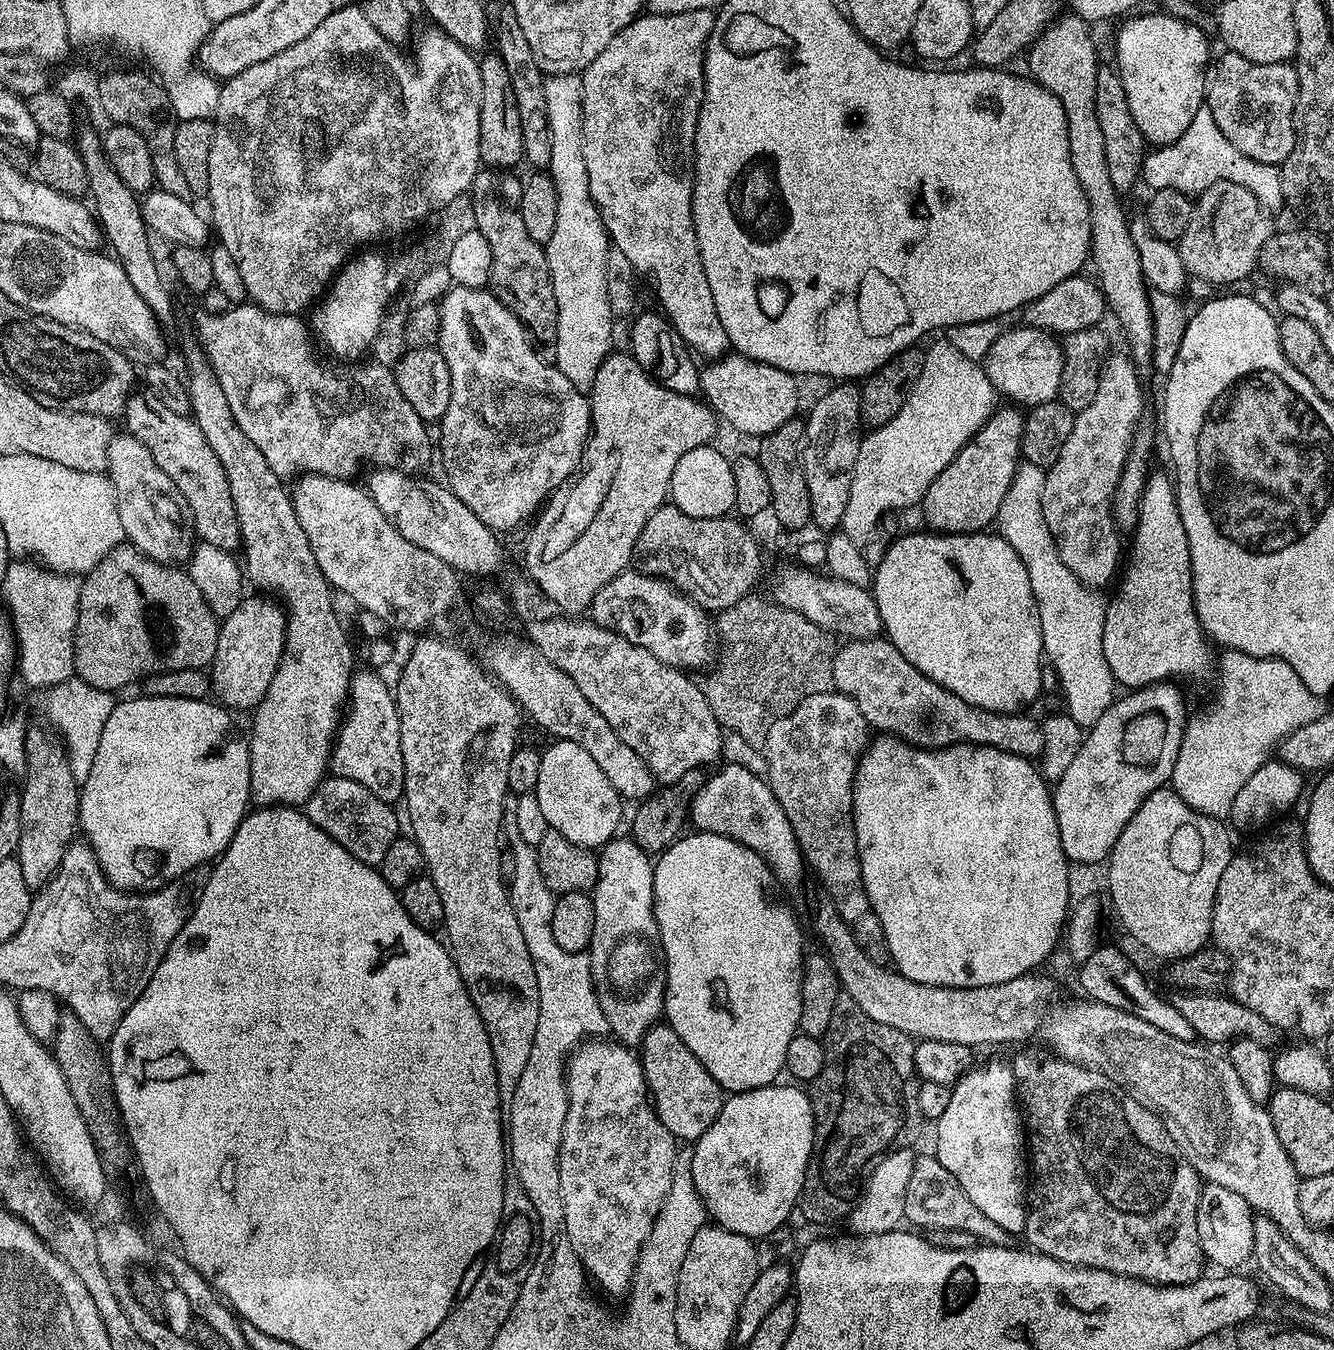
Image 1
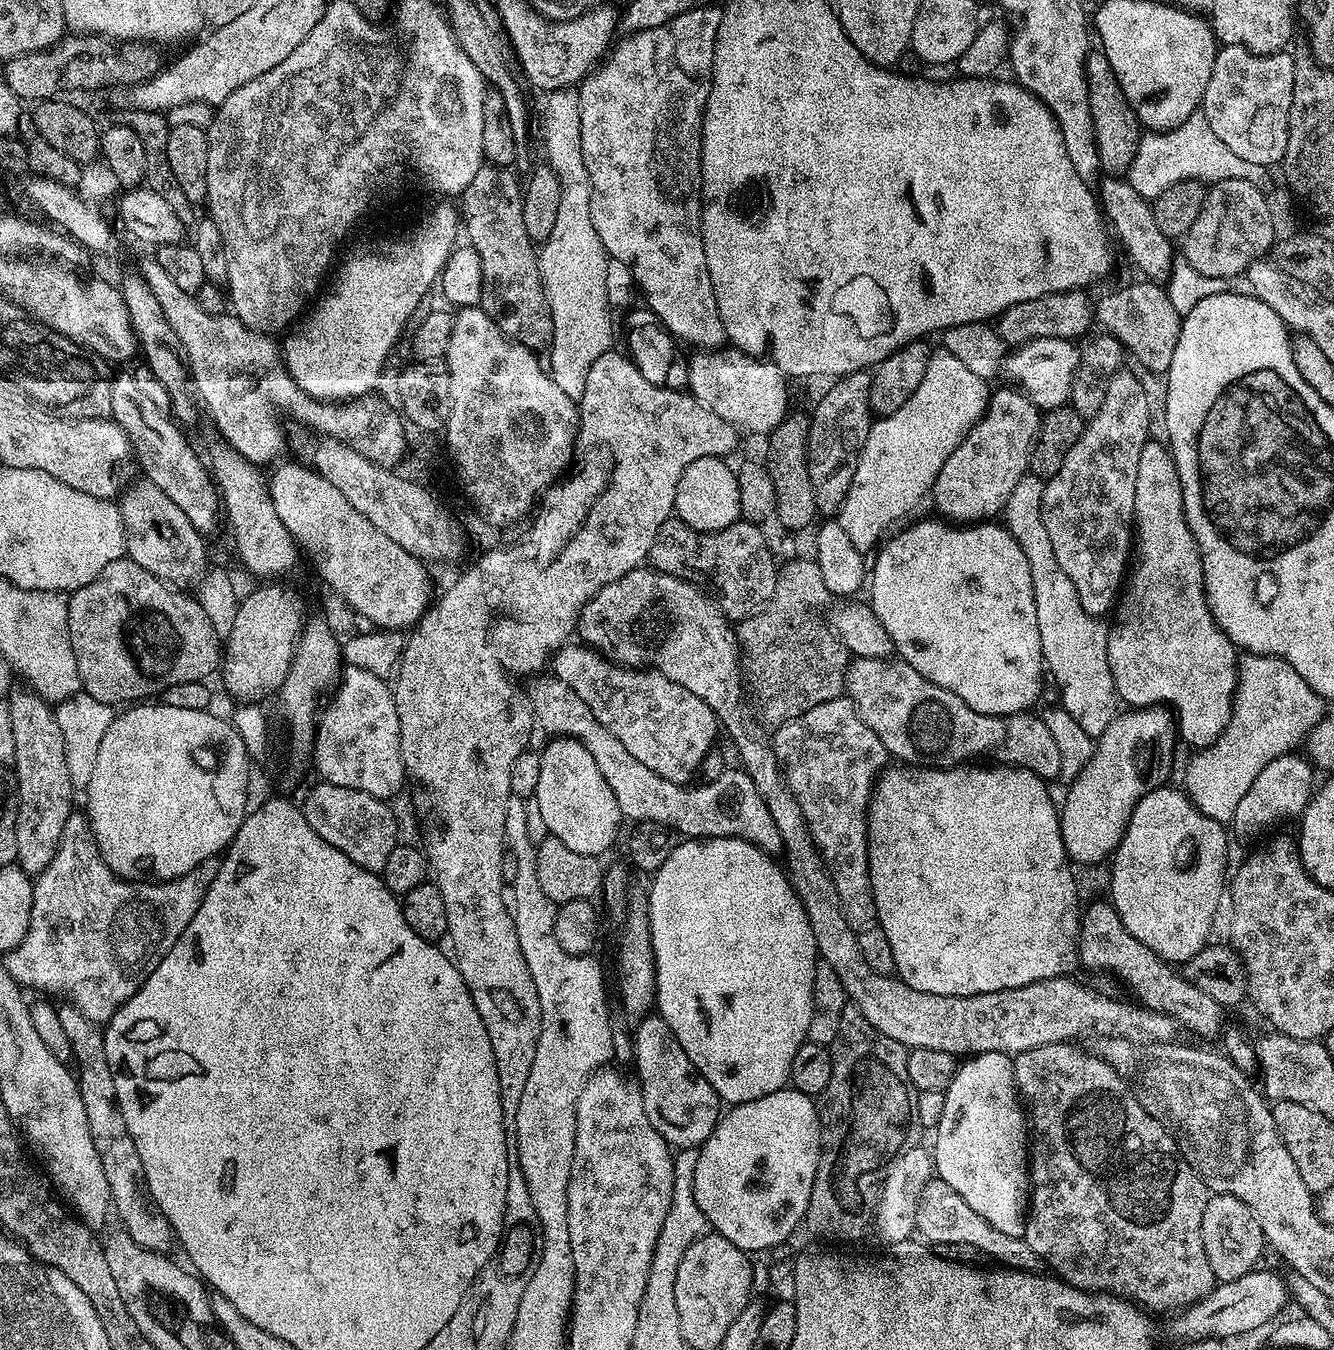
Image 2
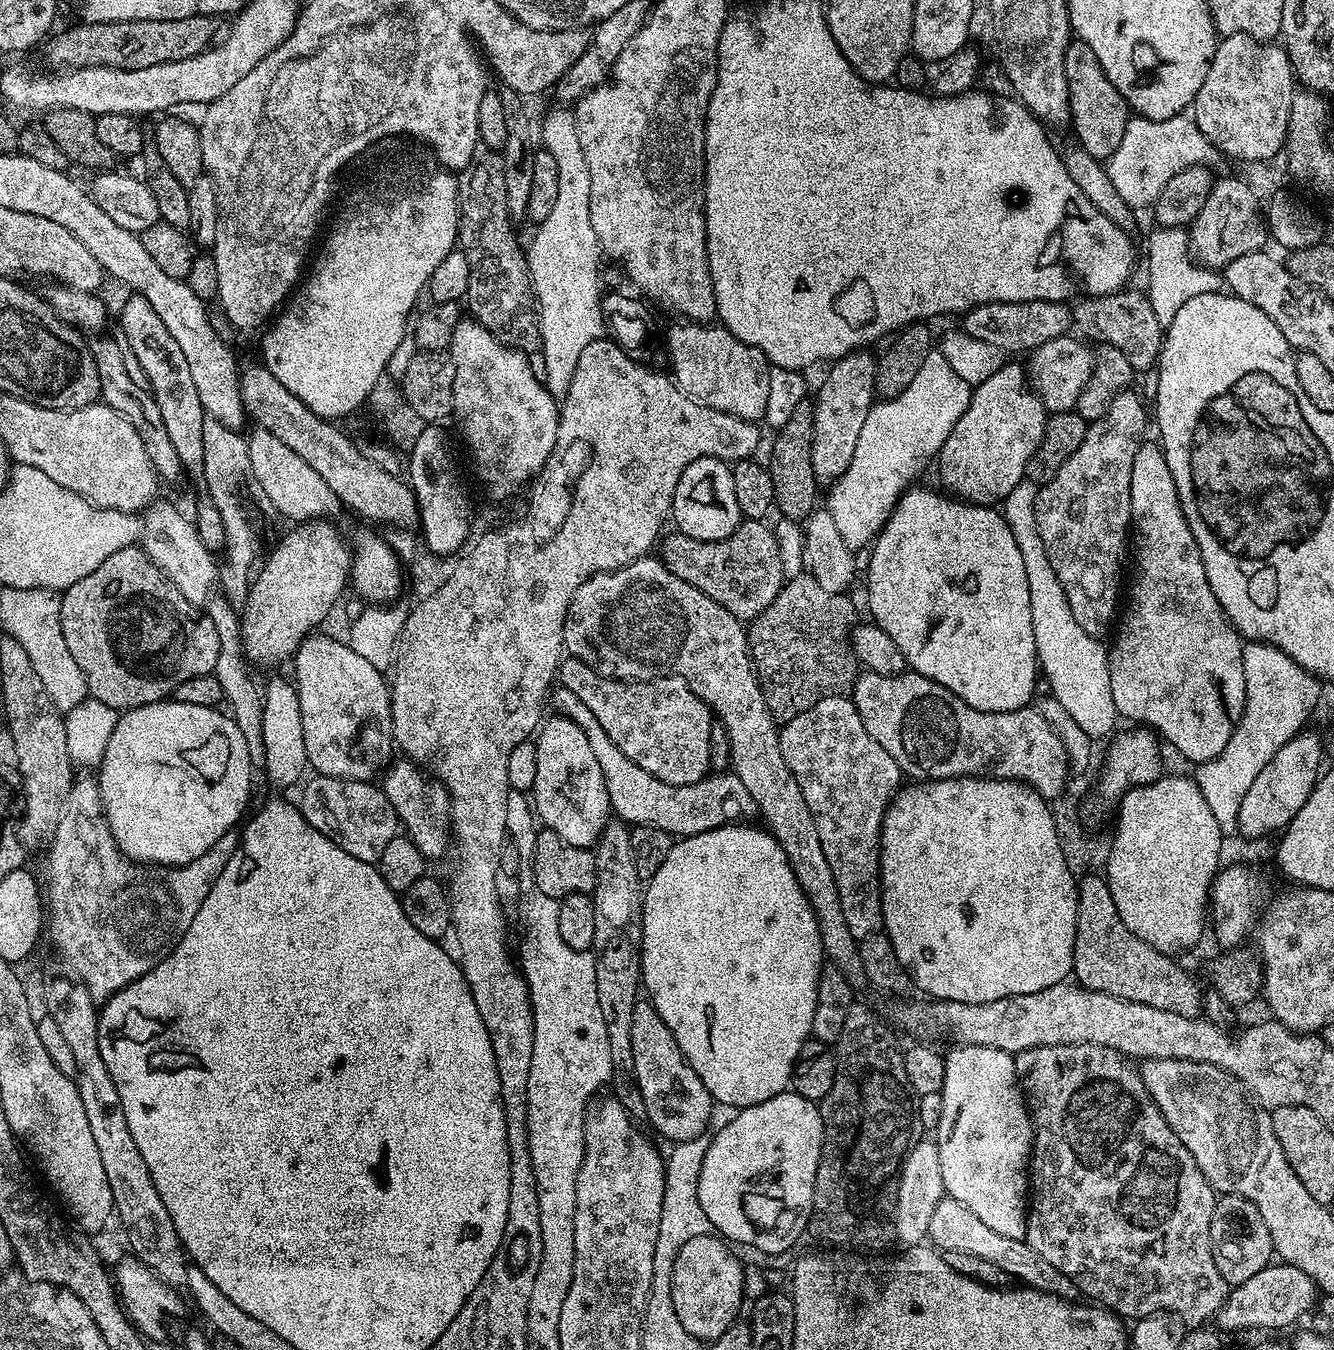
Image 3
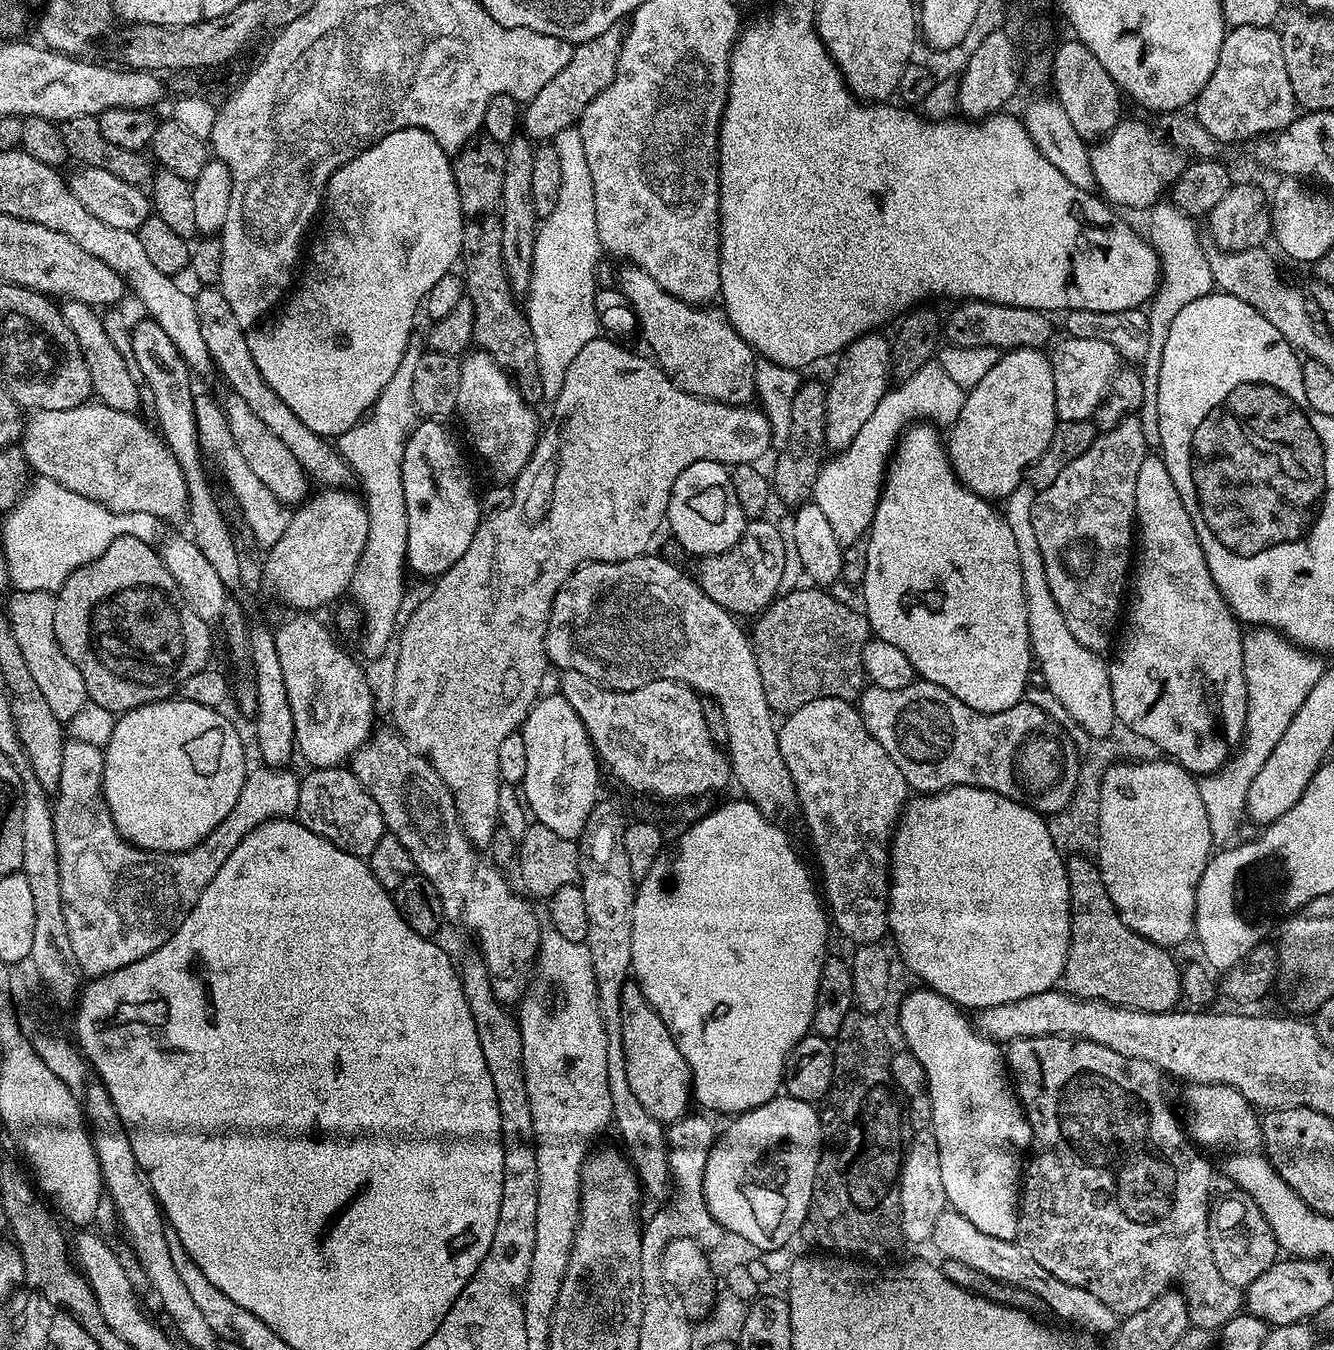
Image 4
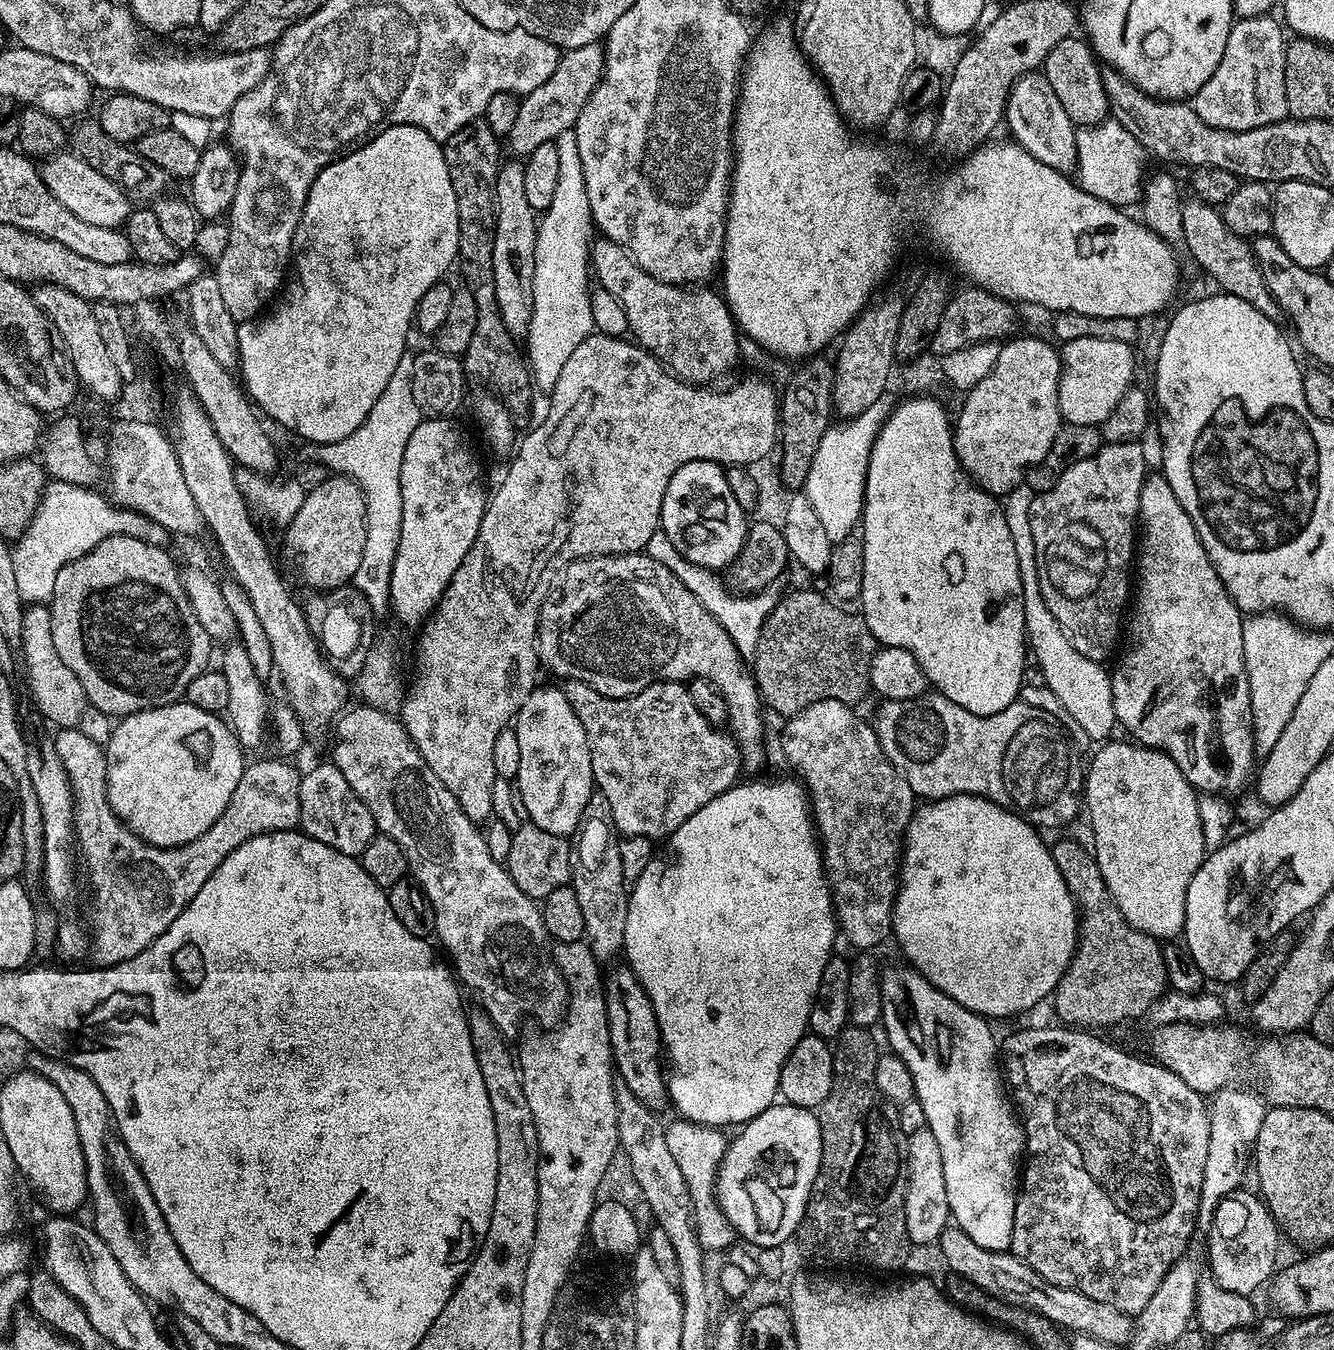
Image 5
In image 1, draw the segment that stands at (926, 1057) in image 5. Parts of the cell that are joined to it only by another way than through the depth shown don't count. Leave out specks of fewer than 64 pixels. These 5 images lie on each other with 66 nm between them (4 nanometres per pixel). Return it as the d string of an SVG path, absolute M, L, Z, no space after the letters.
M1011 1063L984 1064L981 1068L973 1066L951 1085L951 1090L950 1103L934 1124L936 1160L950 1170L970 1202L974 1202L974 1206L978 1206L990 1222L998 1222L998 1226L1010 1234L1023 1233L1029 1210L1026 1203L1026 1128L1022 1123L1022 1108L1016 1095L1016 1079Z

